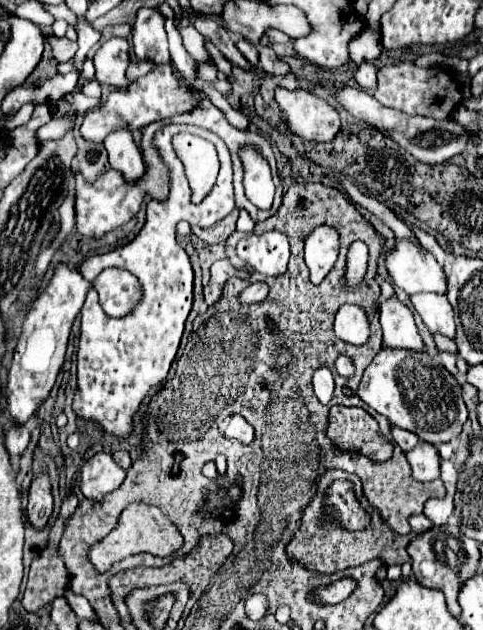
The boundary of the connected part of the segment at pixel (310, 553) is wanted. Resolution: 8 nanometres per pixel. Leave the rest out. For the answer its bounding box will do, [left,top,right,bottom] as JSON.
[287,469,411,575]

